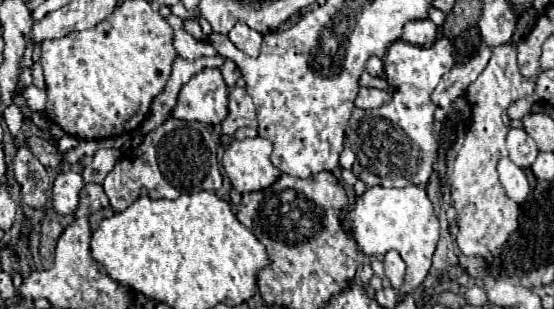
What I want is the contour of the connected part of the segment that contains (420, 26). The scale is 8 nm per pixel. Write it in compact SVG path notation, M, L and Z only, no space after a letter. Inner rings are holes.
M431 19L423 21L411 21L403 27L403 41L419 45L419 47L429 47L437 41L437 25Z

